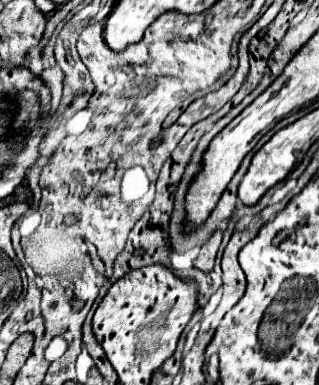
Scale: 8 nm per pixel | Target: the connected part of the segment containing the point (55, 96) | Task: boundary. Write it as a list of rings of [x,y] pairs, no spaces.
[[[49,67],[49,69],[45,69],[43,73],[41,73],[41,77],[43,77],[43,81],[49,85],[49,89],[51,89],[51,115],[49,117],[53,117],[53,113],[57,111],[57,107],[59,107],[59,103],[61,103],[61,97],[63,97],[63,81],[65,81],[65,73],[61,71],[61,67]]]

